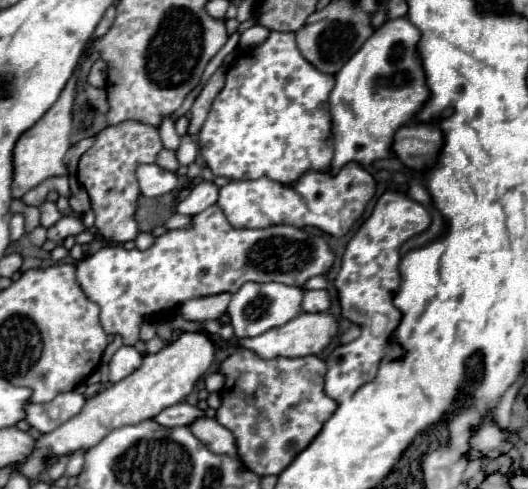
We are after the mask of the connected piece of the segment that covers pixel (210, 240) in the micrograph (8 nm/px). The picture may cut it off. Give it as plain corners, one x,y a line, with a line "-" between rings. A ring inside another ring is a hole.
217,204
191,216
191,226
181,230
167,230
163,236
155,238
149,250
125,250
121,244
107,244
93,256
77,264
77,282
85,294
101,308
101,326
107,334
121,334
123,342
133,346
139,340
139,328
145,316
151,320
169,318
175,310
193,298
213,296
223,292
237,292
245,282
283,282
301,286
309,278
323,274
333,264
333,254
327,242
319,234
305,232
295,226
269,226
259,230
233,228

